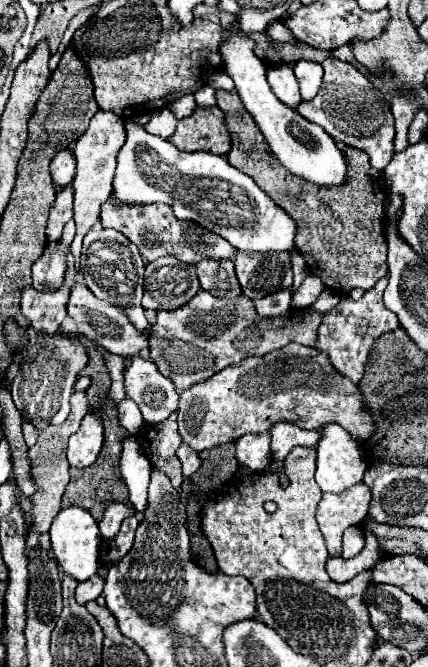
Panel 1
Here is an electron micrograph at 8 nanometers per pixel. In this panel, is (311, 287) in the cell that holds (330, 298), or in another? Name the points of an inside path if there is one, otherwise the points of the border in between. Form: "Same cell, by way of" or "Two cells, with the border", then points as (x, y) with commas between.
Two cells, with the border (305, 312), (313, 303), (316, 303), (316, 300), (319, 298), (319, 295), (326, 288)

